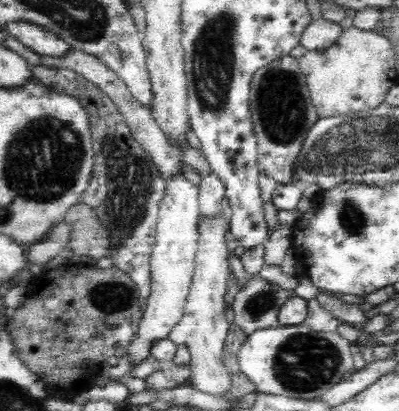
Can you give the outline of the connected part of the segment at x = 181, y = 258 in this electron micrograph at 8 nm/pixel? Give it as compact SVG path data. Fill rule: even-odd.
M182 172L174 173L165 180L165 194L162 197L157 215L157 230L155 233L155 244L150 259L151 287L147 307L143 310L143 317L138 326L134 339L127 349L126 357L130 357L135 365L138 365L146 357L150 357L150 349L156 341L167 338L171 330L180 322L184 316L185 305L195 268L196 241L198 241L198 219L200 218L199 186L190 182Z

